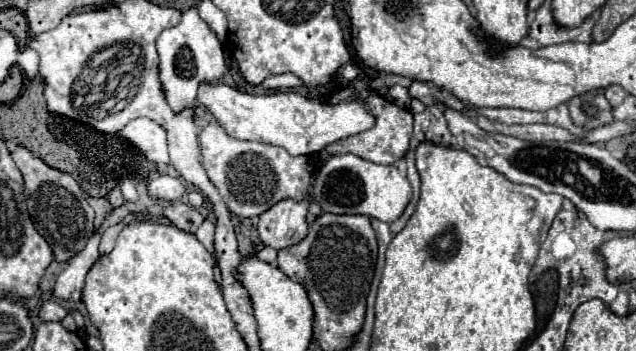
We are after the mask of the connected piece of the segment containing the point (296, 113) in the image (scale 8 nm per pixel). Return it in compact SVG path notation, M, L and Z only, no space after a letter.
M202 82L196 96L198 104L202 104L232 138L282 146L294 156L320 154L324 146L372 128L374 116L364 106L366 98L368 90L360 90L358 100L354 102L326 104L322 100L308 100L294 92L276 92L264 96L246 94L222 82Z

